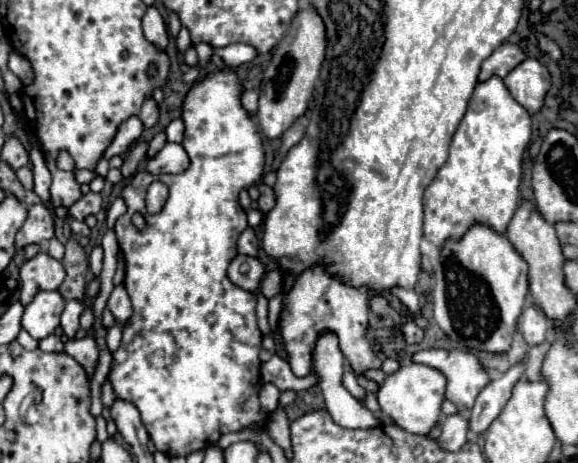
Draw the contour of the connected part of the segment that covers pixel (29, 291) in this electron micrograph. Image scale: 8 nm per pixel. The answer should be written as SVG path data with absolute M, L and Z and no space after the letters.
M40 251L36 257L32 257L20 267L22 305L28 305L38 291L58 289L64 277L66 277L64 265L58 259L50 257L46 251Z

